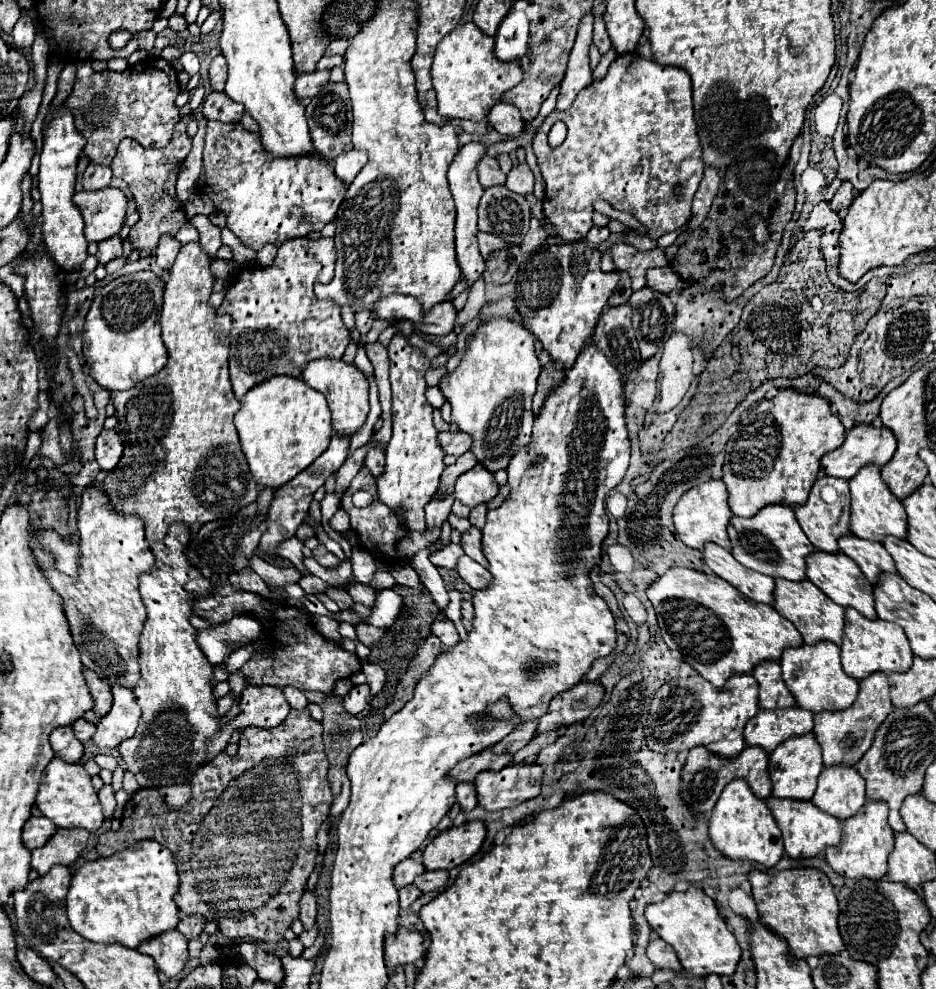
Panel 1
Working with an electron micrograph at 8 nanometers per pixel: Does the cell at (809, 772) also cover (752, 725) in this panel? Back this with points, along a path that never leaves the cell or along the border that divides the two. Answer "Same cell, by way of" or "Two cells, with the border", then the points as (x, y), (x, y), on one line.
Two cells, with the border (769, 755), (777, 746), (784, 744), (789, 738), (812, 733)

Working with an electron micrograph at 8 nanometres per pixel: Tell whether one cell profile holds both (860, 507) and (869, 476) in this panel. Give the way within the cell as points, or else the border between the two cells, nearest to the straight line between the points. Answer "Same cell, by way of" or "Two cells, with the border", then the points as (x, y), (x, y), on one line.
Same cell, by way of (860, 496)

